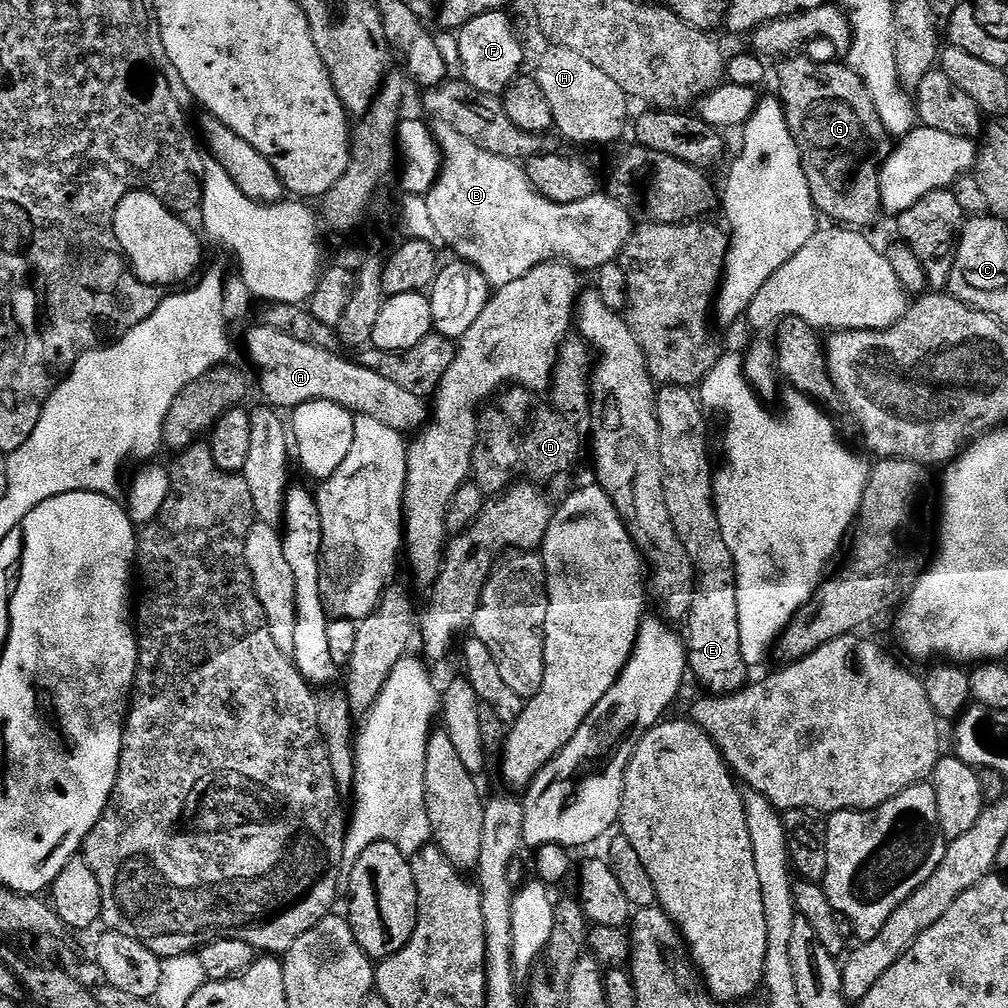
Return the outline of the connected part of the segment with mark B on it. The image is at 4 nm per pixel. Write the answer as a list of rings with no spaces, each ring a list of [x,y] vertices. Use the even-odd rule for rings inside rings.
[[[437,123],[434,128],[434,135],[436,137],[436,145],[440,147],[440,176],[434,182],[434,186],[427,194],[427,209],[429,211],[430,219],[433,221],[434,230],[437,239],[451,246],[457,253],[455,254],[461,261],[469,262],[482,275],[485,276],[493,289],[501,288],[502,286],[510,286],[510,282],[522,278],[522,274],[530,274],[530,270],[534,270],[539,264],[547,264],[553,257],[559,258],[561,261],[567,262],[577,270],[585,270],[584,268],[592,268],[591,270],[599,270],[602,266],[613,263],[619,257],[620,253],[624,251],[624,246],[629,237],[634,231],[634,217],[631,212],[625,210],[617,200],[613,200],[607,194],[597,194],[590,198],[582,198],[582,202],[570,202],[569,204],[555,204],[550,202],[550,198],[546,198],[542,194],[538,194],[538,190],[530,182],[527,171],[517,161],[507,160],[506,158],[498,158],[498,154],[490,154],[487,150],[482,150],[481,147],[476,146],[467,138],[464,138],[454,128]]]

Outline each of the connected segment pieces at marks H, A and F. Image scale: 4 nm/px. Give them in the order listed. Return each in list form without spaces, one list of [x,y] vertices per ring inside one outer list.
[[[549,47],[549,52],[544,52],[540,56],[540,61],[536,64],[534,75],[538,86],[542,86],[542,90],[546,93],[546,102],[550,102],[550,114],[555,131],[561,137],[565,136],[568,140],[573,140],[576,144],[612,144],[624,132],[624,127],[629,127],[630,116],[628,120],[628,104],[630,98],[622,90],[622,86],[618,86],[618,82],[614,82],[614,78],[610,78],[604,71],[598,70],[598,66],[594,66],[594,62],[590,62],[587,58],[582,58],[582,54],[578,54],[569,48]]]
[[[255,326],[248,332],[248,356],[260,375],[260,388],[269,405],[277,410],[294,410],[306,402],[325,400],[334,402],[351,412],[353,416],[365,416],[382,422],[382,426],[390,426],[390,430],[401,434],[412,434],[424,427],[430,416],[430,408],[425,397],[418,394],[410,394],[410,390],[402,390],[395,382],[389,382],[382,378],[382,374],[374,374],[366,366],[362,366],[355,359],[347,360],[340,356],[339,351],[327,352],[318,346],[306,346],[306,342],[297,342],[295,338],[289,338],[287,334],[278,334],[278,330]]]
[[[507,11],[478,14],[478,18],[470,18],[466,26],[458,29],[459,75],[482,94],[499,97],[523,69],[524,48],[508,15]]]

